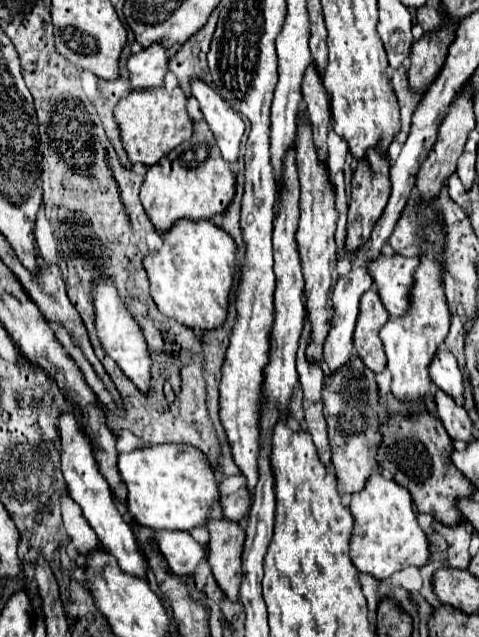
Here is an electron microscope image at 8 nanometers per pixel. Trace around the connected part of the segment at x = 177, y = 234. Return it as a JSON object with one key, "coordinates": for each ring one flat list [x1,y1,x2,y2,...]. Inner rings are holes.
{"coordinates":[[178,220,172,226,172,230,164,234,164,246,158,252,146,254,144,258,144,268,150,280,150,292,160,312,194,330,198,328,206,332,206,330,220,328,228,316,228,300,234,284,234,274,238,270,236,256,238,256,238,246,234,238,228,232,222,232,222,228,218,228,216,224,208,220,200,220,200,222]]}

